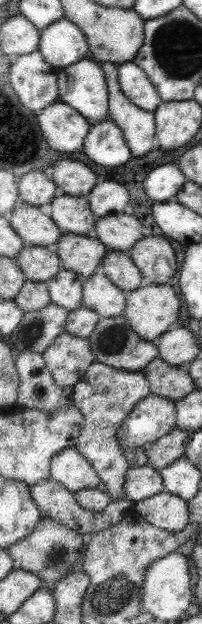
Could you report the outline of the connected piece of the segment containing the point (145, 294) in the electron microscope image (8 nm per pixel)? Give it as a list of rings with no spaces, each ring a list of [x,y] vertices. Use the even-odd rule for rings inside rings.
[[[149,284],[126,292],[122,315],[135,334],[146,341],[155,340],[172,328],[179,312],[179,298],[169,284]]]

